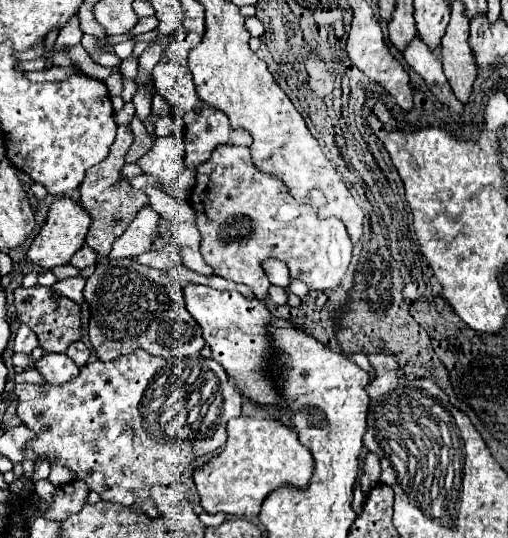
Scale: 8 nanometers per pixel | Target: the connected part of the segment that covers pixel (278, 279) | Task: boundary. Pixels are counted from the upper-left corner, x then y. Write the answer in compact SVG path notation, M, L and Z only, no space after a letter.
M267 260L263 262L263 268L267 270L267 276L269 276L269 282L273 286L283 286L287 288L289 286L289 274L287 274L287 266L279 260Z

